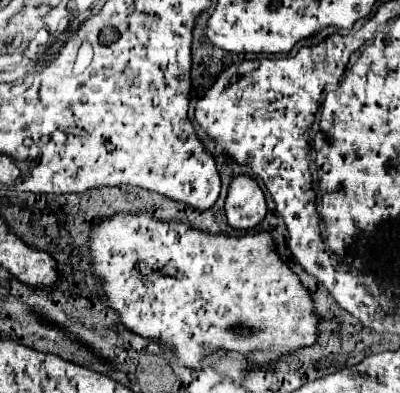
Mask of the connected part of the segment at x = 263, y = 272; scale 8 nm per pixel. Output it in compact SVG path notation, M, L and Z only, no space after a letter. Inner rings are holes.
M122 212L122 214L114 214L114 216L110 216L108 220L104 220L102 224L98 224L94 230L92 230L92 262L94 262L94 272L104 280L104 292L106 292L106 302L120 314L120 320L122 320L122 324L128 328L128 330L132 330L132 332L136 332L136 334L140 334L140 336L146 336L146 338L154 338L154 340L160 340L160 342L164 342L166 346L170 346L176 354L178 354L178 358L180 358L180 362L184 364L184 366L190 366L190 368L200 368L200 364L202 364L202 358L206 356L206 354L212 354L214 350L218 350L218 348L226 348L226 350L234 350L234 352L240 352L240 354L244 354L244 356L248 356L250 358L250 364L262 364L262 366L266 366L270 360L274 360L274 358L278 358L278 356L282 356L282 354L288 354L288 352L292 352L292 350L296 350L296 348L300 348L300 346L310 346L310 344L314 344L316 342L316 326L318 326L318 316L314 316L314 312L312 312L312 300L310 300L310 296L308 296L308 290L300 284L300 280L298 280L298 276L296 274L292 274L290 272L290 268L278 258L278 254L274 252L274 244L272 244L272 238L270 238L270 234L268 232L250 232L250 234L246 234L246 236L238 236L238 238L232 238L232 236L222 236L222 234L218 234L218 236L208 236L208 234L202 234L200 230L194 230L194 228L190 228L188 224L184 224L184 222L176 222L176 220L172 220L172 222L164 222L164 220L156 220L154 216L150 216L150 214L128 214L128 212ZM168 264L168 268L172 266L172 274L166 274L166 270L164 270L164 266ZM296 298L298 300L310 300L310 306L298 306L298 310L296 310Z

